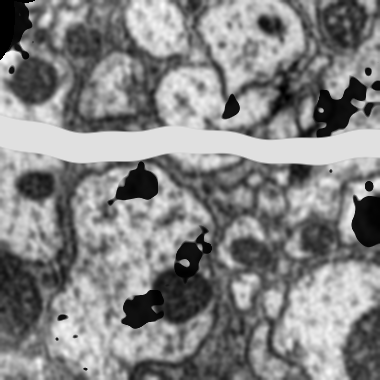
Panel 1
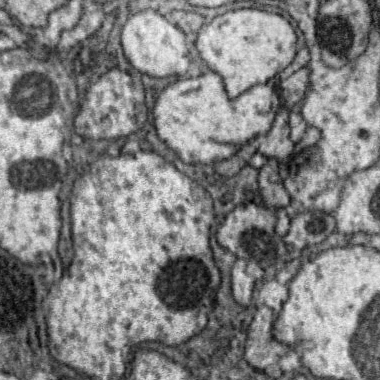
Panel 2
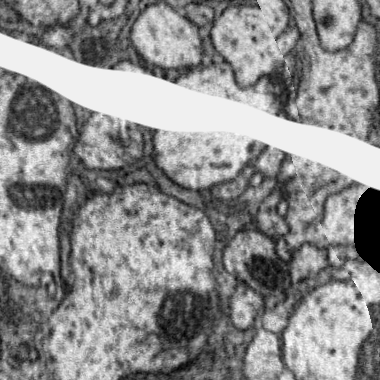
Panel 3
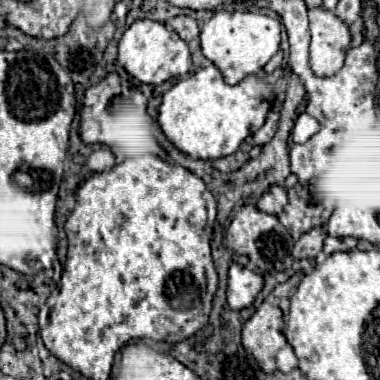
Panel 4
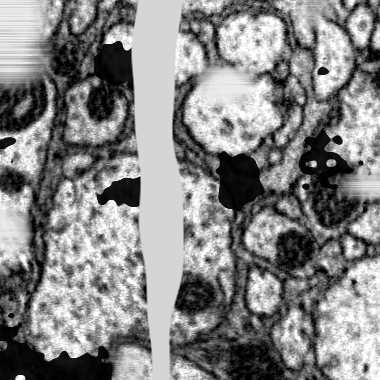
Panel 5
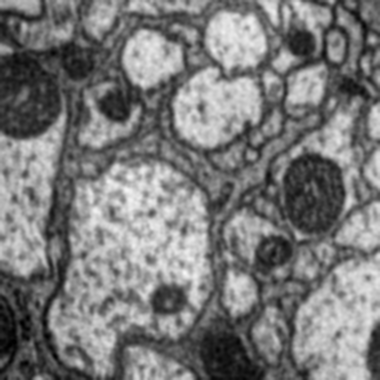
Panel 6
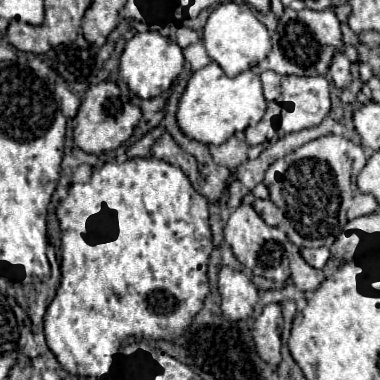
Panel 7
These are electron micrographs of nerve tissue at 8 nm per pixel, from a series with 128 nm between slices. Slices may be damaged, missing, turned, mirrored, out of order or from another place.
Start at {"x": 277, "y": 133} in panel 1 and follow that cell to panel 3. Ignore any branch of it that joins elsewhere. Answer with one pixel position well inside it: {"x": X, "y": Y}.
{"x": 269, "y": 164}

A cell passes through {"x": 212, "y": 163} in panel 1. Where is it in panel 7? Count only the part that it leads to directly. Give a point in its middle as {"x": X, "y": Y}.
{"x": 213, "y": 108}

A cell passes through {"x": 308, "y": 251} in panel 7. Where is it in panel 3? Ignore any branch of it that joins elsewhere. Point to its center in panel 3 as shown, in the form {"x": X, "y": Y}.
{"x": 338, "y": 273}

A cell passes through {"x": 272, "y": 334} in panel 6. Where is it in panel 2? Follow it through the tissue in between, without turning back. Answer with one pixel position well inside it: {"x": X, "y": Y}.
{"x": 263, "y": 351}

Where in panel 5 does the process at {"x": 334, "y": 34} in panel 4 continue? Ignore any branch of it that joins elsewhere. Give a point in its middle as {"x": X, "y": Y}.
{"x": 335, "y": 55}

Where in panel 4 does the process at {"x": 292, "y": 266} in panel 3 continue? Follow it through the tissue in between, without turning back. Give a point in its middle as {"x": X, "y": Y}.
{"x": 310, "y": 246}

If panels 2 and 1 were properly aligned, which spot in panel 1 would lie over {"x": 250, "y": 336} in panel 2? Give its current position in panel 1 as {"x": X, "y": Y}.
{"x": 249, "y": 344}

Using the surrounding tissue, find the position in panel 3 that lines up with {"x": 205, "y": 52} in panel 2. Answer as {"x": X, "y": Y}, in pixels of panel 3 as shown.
{"x": 217, "y": 44}

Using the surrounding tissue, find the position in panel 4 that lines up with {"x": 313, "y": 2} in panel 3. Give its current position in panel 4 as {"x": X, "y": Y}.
{"x": 314, "y": 22}

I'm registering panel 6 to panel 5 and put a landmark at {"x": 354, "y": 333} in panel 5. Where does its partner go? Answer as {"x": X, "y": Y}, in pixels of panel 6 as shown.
{"x": 331, "y": 331}

